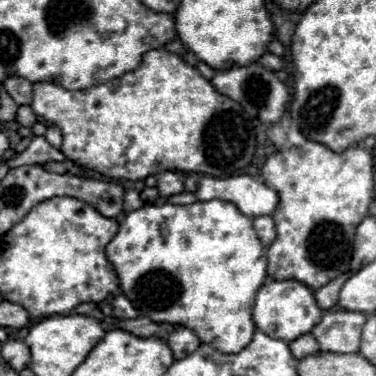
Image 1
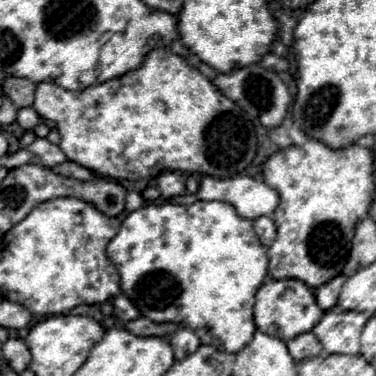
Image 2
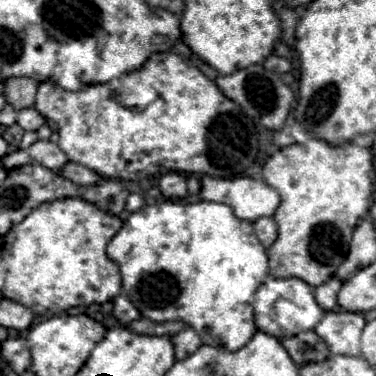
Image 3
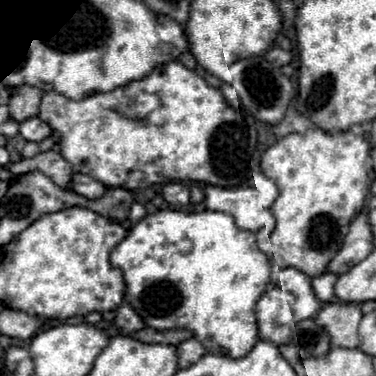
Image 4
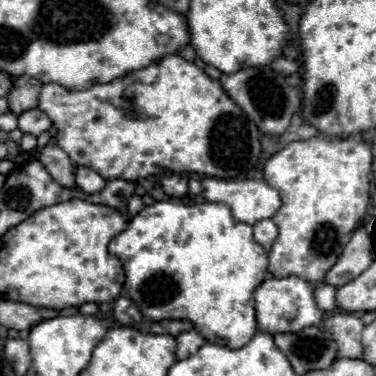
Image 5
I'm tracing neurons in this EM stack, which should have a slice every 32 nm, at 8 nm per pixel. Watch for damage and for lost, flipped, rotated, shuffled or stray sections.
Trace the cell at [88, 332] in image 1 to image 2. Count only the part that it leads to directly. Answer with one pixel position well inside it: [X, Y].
[60, 345]

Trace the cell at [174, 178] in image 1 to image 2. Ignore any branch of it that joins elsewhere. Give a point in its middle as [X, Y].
[172, 184]

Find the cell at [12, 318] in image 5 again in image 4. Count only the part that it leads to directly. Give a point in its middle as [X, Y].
[12, 323]

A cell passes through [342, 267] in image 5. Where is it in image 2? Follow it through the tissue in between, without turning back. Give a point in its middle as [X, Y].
[368, 246]

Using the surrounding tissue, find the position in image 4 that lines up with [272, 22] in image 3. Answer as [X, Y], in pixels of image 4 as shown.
[270, 13]

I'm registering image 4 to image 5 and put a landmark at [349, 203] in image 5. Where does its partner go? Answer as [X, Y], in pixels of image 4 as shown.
[347, 194]

